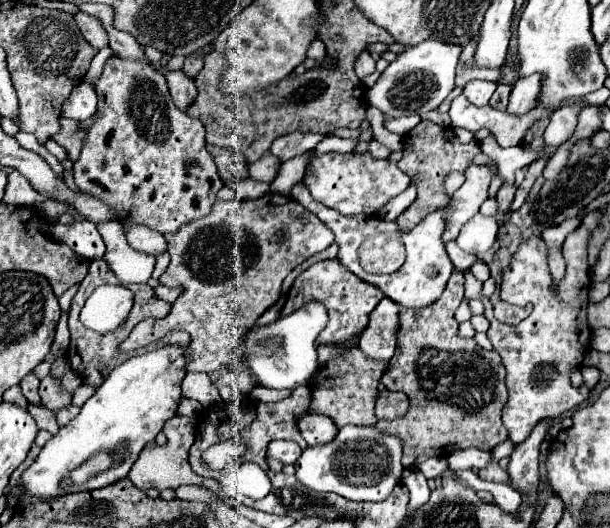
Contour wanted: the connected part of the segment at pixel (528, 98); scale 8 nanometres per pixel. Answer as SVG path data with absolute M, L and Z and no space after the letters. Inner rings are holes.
M533 74L533 76L529 76L529 78L517 80L517 82L513 84L513 90L511 90L507 114L523 116L523 114L527 114L531 108L535 108L537 96L539 96L539 84L541 84L541 78L539 78L537 74Z

